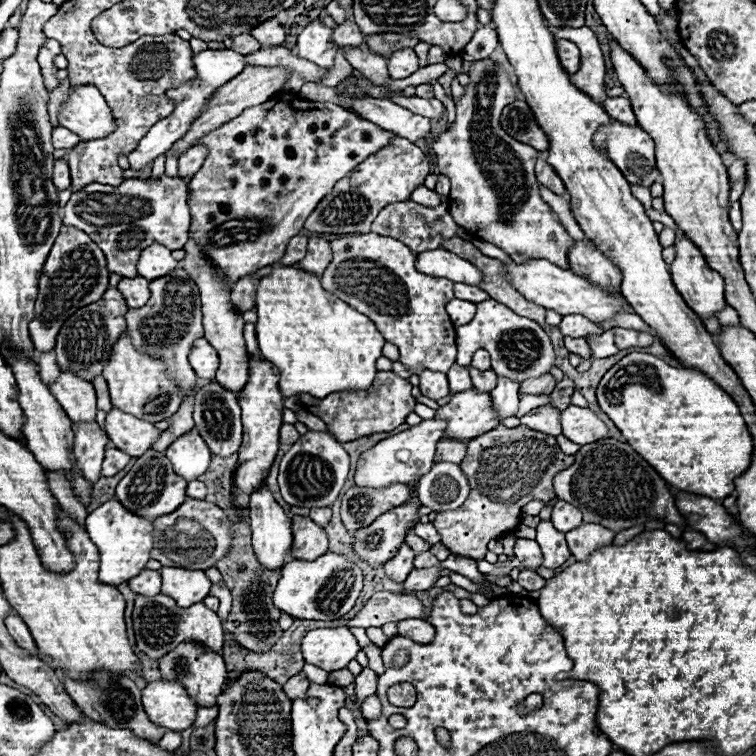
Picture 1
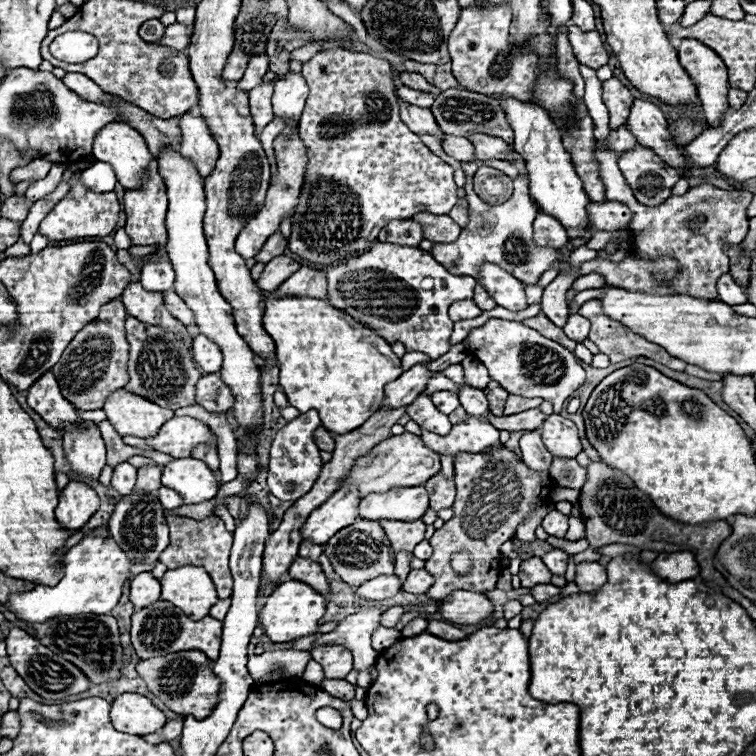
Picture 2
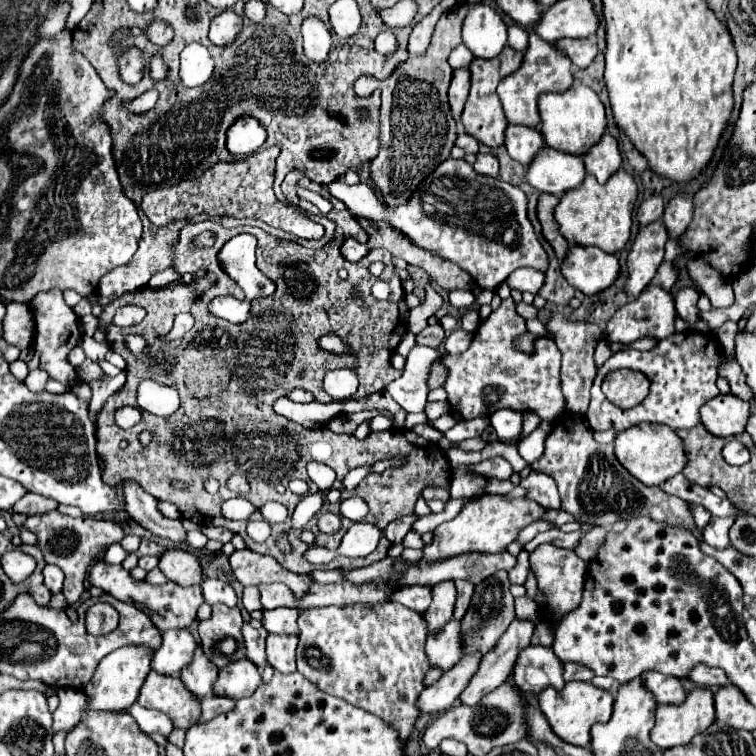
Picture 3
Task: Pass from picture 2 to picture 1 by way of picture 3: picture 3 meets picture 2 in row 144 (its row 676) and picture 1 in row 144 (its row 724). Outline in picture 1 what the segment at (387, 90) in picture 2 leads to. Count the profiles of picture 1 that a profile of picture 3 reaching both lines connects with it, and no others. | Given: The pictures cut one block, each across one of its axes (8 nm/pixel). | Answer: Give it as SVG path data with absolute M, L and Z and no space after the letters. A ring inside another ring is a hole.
M396 136L392 144L368 156L362 164L358 164L358 168L354 168L354 172L342 178L328 196L320 200L316 210L308 216L304 230L322 234L368 234L378 212L388 204L408 200L410 192L418 184L424 184L428 174L430 164L424 152L406 138Z

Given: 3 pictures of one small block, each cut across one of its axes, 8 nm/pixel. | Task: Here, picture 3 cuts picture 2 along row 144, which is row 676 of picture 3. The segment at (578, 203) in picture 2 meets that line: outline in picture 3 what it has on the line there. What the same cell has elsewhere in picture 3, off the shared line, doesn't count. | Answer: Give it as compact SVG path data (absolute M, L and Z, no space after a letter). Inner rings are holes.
M528 646L518 656L514 668L514 682L518 688L522 688L528 694L538 694L548 686L552 686L554 690L562 690L566 684L562 672L564 666L554 656L552 648Z

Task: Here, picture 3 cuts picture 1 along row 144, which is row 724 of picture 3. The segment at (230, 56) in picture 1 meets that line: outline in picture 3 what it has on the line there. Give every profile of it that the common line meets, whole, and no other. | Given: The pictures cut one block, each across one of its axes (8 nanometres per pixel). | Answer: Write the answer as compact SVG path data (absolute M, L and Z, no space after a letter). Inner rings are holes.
M134 702L128 708L128 714L138 722L140 730L146 734L170 734L172 732L172 724L170 718L158 710L150 710L150 708L142 708L138 702Z

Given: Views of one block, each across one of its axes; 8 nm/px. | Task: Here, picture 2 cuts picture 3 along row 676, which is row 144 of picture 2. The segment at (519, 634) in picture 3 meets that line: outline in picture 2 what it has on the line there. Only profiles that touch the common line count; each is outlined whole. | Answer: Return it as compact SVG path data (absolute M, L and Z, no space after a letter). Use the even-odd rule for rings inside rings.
M470 134L466 136L474 144L474 158L476 160L490 160L490 158L506 158L508 146L504 140L498 140L494 136L482 136L482 134Z

